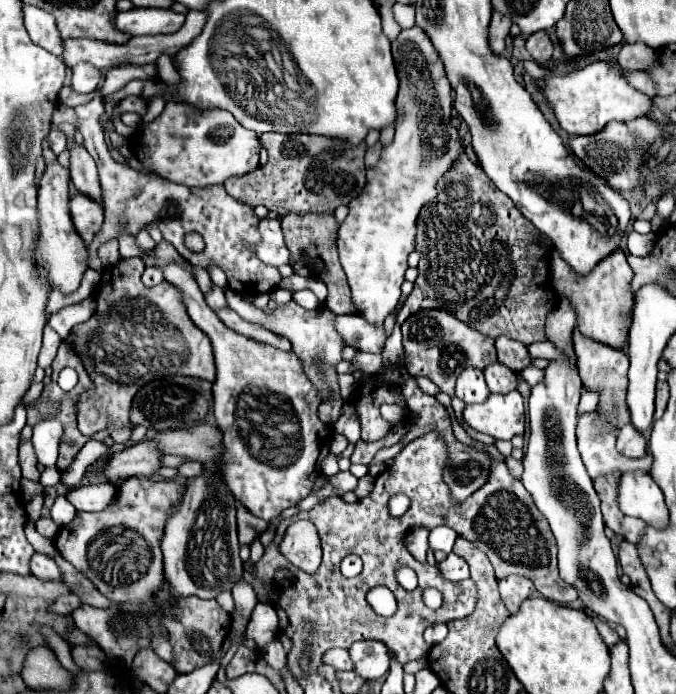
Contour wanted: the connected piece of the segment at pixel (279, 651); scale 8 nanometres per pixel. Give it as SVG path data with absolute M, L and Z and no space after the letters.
M273 640L271 644L267 644L267 648L265 648L263 652L265 652L267 664L269 664L271 668L275 668L277 672L281 672L283 666L285 666L285 662L287 662L287 654L285 654L281 642L279 642L279 640Z

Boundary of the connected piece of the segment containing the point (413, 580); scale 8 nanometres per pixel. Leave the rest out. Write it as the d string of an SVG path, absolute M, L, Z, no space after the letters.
M399 568L397 570L397 580L405 590L415 590L417 588L417 574L411 568Z

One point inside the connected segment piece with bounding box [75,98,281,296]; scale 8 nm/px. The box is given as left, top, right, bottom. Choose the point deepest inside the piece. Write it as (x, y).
(229, 228)

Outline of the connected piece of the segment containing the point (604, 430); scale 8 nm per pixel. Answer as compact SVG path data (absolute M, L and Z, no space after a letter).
M587 412L579 418L577 442L585 468L593 480L611 472L623 474L627 470L651 470L651 456L631 460L615 450L613 426L603 424L597 412Z

